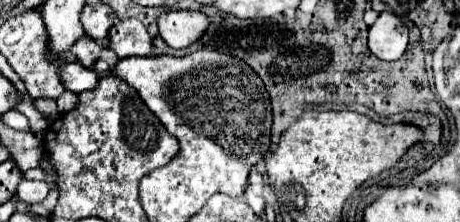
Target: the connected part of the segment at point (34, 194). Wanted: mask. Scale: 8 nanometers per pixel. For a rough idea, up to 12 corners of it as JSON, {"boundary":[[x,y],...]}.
{"boundary":[[23,179],[17,197],[27,203],[39,203],[47,197],[45,181]]}

